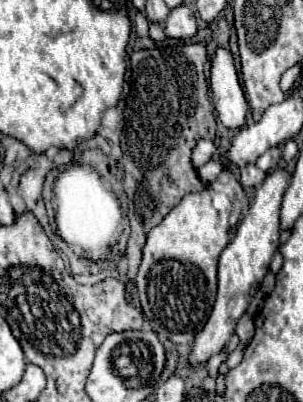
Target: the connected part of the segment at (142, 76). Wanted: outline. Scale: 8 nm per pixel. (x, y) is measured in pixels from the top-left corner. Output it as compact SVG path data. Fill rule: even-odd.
M174 40L174 56L162 56L158 46L136 50L130 56L130 92L122 132L124 192L128 196L128 220L132 228L126 248L130 284L134 284L138 272L148 230L158 226L184 194L204 188L190 160L196 142L200 138L214 140L216 134L216 120L210 120L208 84L202 70L204 62L206 48L202 44L186 44L180 40Z

